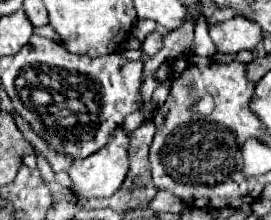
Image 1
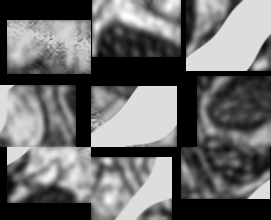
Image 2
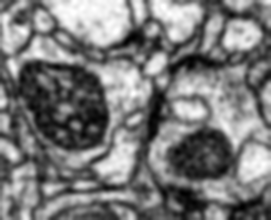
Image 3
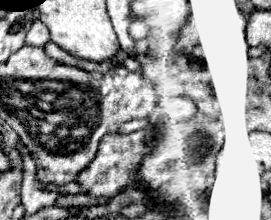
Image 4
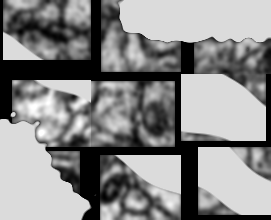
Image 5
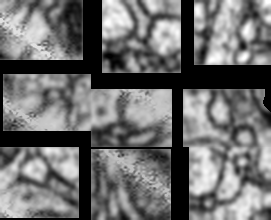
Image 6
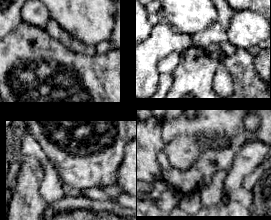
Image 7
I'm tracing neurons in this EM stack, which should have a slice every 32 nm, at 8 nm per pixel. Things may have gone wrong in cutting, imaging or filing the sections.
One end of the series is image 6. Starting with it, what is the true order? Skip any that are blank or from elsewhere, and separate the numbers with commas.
6, 7, 5, 4, 3, 2, 1

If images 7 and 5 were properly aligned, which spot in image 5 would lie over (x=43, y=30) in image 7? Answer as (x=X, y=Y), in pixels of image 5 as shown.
(x=147, y=218)

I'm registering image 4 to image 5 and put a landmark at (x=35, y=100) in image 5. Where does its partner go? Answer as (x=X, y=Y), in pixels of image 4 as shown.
(x=129, y=73)

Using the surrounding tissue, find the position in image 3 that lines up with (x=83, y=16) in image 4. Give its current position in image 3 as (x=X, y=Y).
(x=99, y=5)

